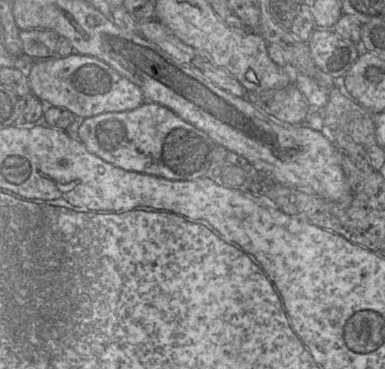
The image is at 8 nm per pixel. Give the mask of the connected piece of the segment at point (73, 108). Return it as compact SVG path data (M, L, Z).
M73 52L67 57L53 56L35 60L29 71L24 71L33 93L46 106L66 108L76 117L88 118L106 112L133 110L143 102L141 89L121 76L104 61Z

